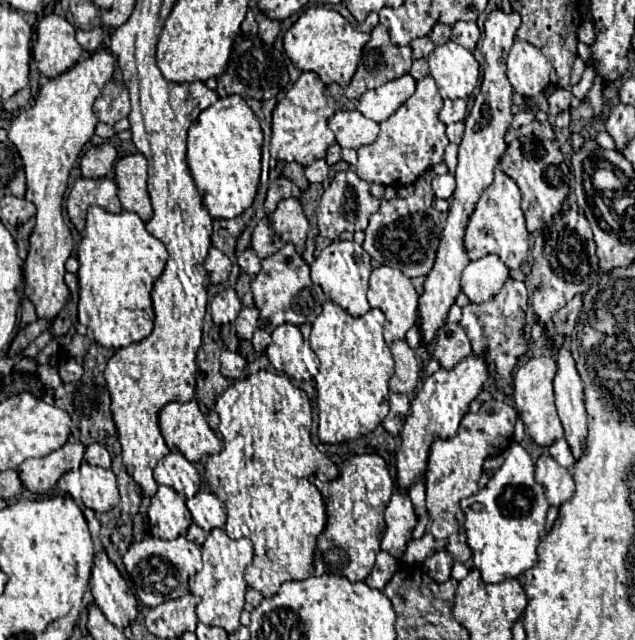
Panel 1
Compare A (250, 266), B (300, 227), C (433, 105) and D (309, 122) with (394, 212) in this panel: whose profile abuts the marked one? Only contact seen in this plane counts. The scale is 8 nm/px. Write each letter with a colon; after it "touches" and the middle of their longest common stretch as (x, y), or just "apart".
A: apart
B: apart
C: touches (421, 175)
D: apart

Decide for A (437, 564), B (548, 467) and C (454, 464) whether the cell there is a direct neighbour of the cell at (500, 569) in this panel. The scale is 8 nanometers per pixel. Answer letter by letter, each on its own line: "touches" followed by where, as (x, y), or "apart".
A: apart
B: touches (540, 484)
C: touches (464, 524)

